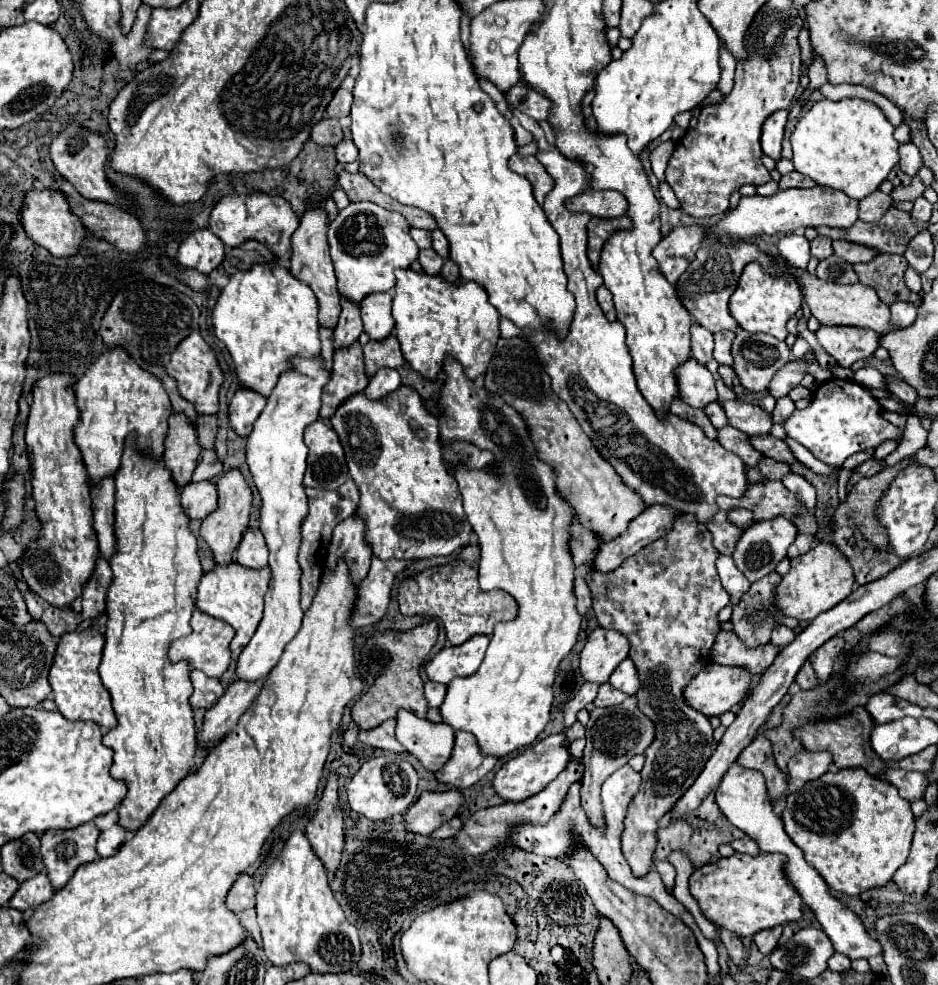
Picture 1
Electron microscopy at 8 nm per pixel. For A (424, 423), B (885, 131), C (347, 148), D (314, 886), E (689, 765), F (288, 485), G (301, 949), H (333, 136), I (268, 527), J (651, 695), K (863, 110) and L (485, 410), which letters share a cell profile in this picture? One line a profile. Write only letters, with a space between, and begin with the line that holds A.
A
B K
C
D G
E J
F I
H
L

